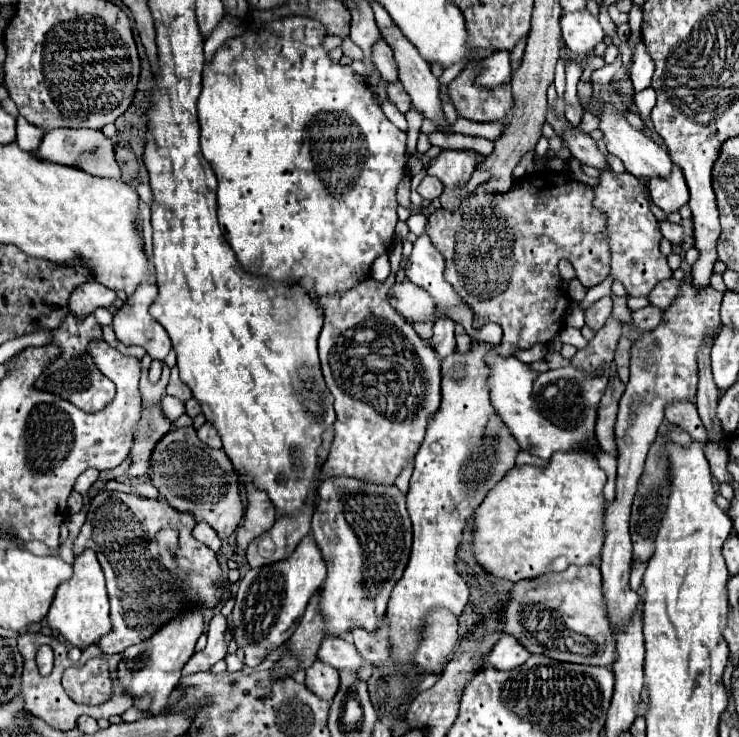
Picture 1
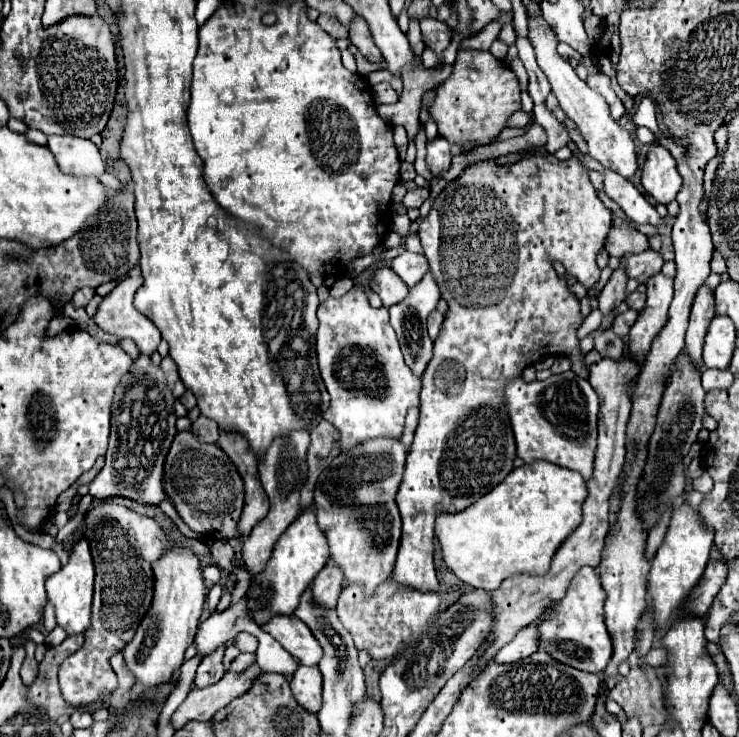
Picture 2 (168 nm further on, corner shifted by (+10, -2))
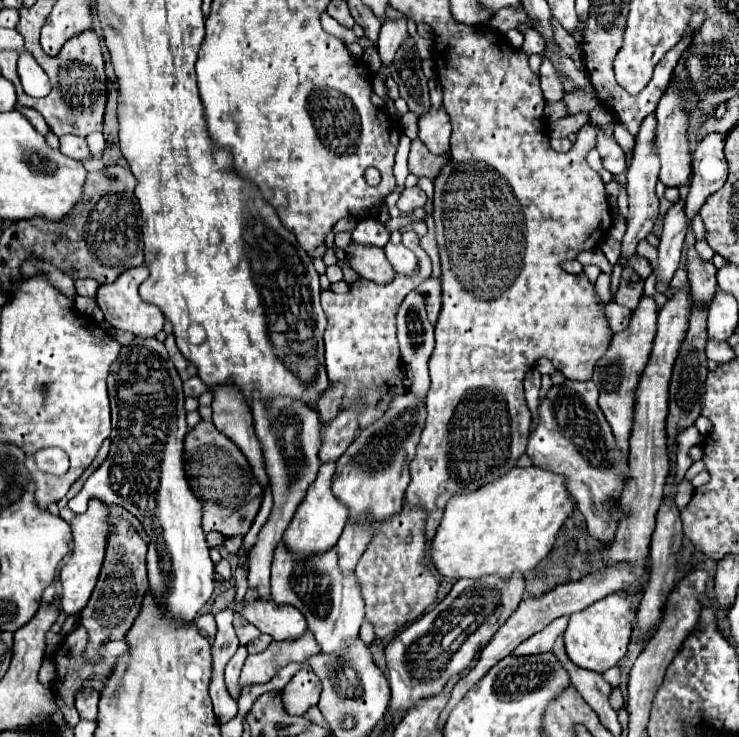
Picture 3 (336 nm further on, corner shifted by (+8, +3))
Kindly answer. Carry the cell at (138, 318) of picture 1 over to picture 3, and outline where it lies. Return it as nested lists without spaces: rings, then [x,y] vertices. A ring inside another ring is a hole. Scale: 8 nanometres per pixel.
[[[139,266],[139,268],[131,268],[127,272],[123,272],[123,276],[119,276],[119,280],[111,282],[111,284],[101,284],[99,290],[97,290],[97,304],[99,308],[103,310],[103,316],[105,320],[117,328],[117,330],[129,330],[133,332],[135,336],[141,336],[141,338],[153,338],[157,336],[161,330],[163,330],[163,324],[165,324],[165,318],[161,314],[159,308],[143,302],[139,298],[139,284],[149,276],[149,270],[145,266]]]

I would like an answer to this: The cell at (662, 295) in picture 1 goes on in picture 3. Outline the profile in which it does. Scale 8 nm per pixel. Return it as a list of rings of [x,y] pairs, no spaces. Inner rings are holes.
[[[629,280],[627,284],[623,284],[623,282],[619,284],[619,290],[615,294],[615,302],[635,310],[639,300],[641,300],[641,296],[643,296],[643,280],[639,280],[639,282],[631,282]]]

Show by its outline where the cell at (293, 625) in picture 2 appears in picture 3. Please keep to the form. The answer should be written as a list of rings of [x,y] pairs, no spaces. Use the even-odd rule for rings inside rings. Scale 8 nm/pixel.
[[[273,600],[267,602],[241,602],[235,606],[251,624],[259,626],[261,632],[271,634],[273,640],[297,640],[307,632],[303,614],[291,606],[279,606]]]

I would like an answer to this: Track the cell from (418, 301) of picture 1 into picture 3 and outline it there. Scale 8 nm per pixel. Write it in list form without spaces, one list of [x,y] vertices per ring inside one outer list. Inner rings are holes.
[[[349,244],[347,248],[349,254],[349,264],[351,268],[361,276],[367,278],[375,284],[389,284],[395,278],[393,266],[387,262],[387,256],[383,248],[375,246],[359,246],[359,244]]]

